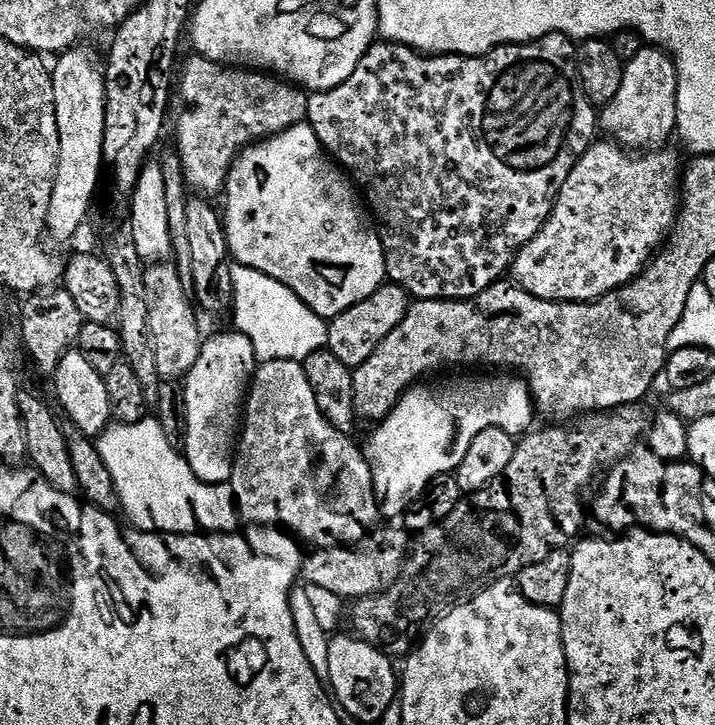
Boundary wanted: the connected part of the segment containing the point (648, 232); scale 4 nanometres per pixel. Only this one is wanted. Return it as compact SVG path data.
M601 142L593 143L592 147L584 151L583 158L576 163L574 170L570 170L570 174L558 194L556 205L552 207L550 218L542 226L542 230L538 235L536 235L527 246L516 253L512 261L510 269L511 279L515 281L522 290L529 292L531 296L537 296L542 300L563 300L566 304L583 304L589 300L598 300L601 296L610 295L612 292L615 292L617 288L630 283L640 275L649 261L661 251L660 243L663 242L664 235L671 230L672 224L674 228L674 225L677 223L682 199L681 193L678 191L682 184L682 163L680 164L679 154L676 152L668 152L669 150L648 150L641 155L644 157L639 160L639 158L636 157L639 155L625 150L615 142L607 142L608 144L600 143Z

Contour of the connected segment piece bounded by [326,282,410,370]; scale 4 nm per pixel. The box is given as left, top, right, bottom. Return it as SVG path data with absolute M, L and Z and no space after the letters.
M391 282L384 283L370 298L358 302L350 310L346 310L341 316L331 317L328 324L327 351L332 352L340 362L350 369L356 369L382 346L386 334L406 318L410 307L410 293L405 290L404 285Z

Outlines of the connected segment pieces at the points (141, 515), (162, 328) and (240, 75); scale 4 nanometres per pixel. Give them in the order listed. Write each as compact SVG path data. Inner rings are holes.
M149 418L138 422L137 424L117 424L115 422L108 425L103 432L100 433L98 439L95 441L96 449L100 452L104 465L114 478L114 486L116 493L120 496L120 508L122 512L128 515L128 520L132 523L133 529L141 532L194 532L199 530L204 534L223 534L225 532L236 532L236 520L238 521L238 509L236 506L236 497L232 495L232 489L228 484L207 484L202 482L198 477L192 473L192 467L188 464L187 459L174 447L166 438L166 434L162 430L159 419Z
M168 262L149 263L144 269L144 278L158 374L164 380L180 380L187 377L194 362L198 362L202 336L196 312L188 301L185 281L181 280L176 266Z
M195 58L184 70L184 78L179 79L178 92L184 99L184 113L176 124L176 144L178 155L184 164L184 178L193 193L212 195L223 193L228 183L228 173L236 157L250 144L257 143L267 137L277 136L295 124L303 124L308 118L308 97L305 89L283 78L265 74L260 70L249 70L244 66L215 64L212 60Z

